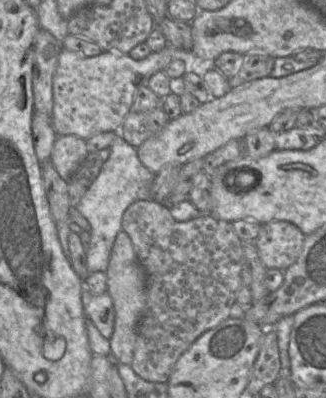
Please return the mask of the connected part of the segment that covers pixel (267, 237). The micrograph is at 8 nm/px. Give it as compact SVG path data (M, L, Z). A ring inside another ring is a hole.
M274 220L262 224L254 244L267 269L285 271L298 259L305 234L293 223Z

